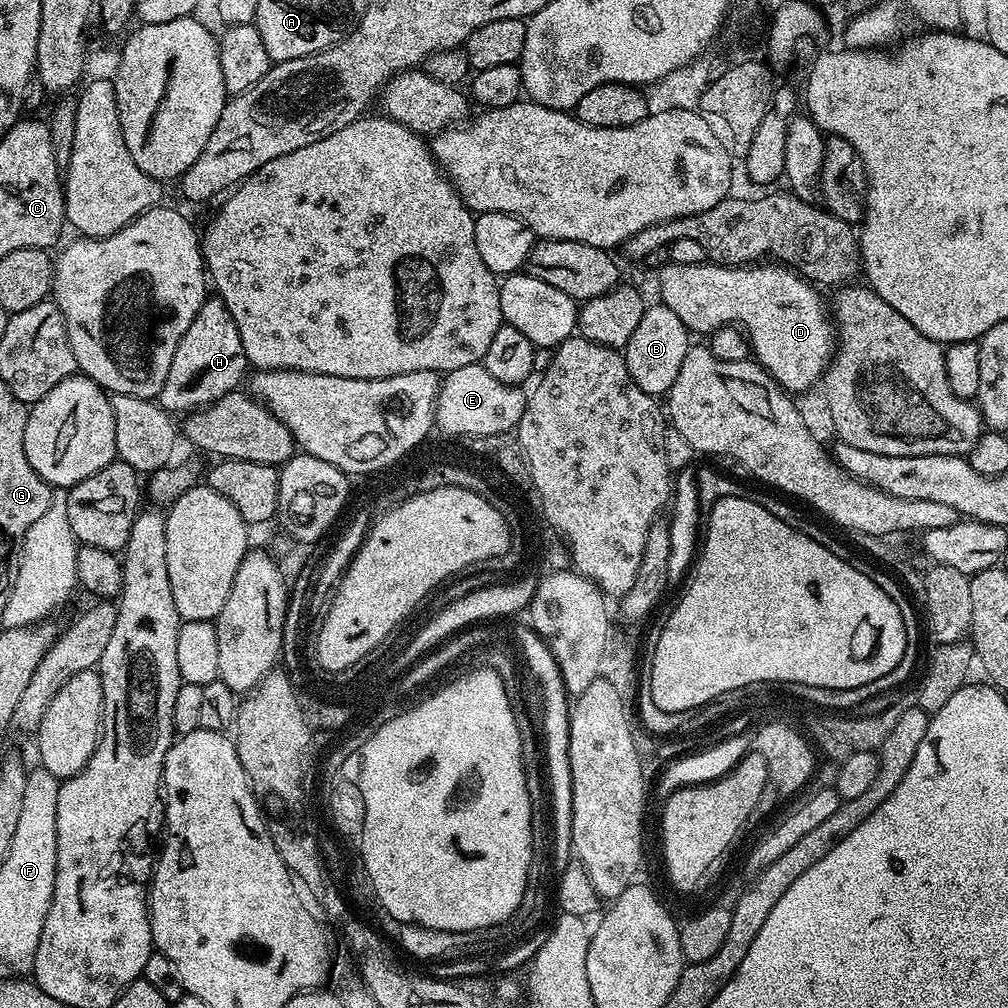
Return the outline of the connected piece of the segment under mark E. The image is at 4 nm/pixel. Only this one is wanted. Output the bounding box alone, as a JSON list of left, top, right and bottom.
[435,363,528,434]

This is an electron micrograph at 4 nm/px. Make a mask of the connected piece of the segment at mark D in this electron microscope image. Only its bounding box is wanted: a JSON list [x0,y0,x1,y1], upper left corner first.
[659,262,838,394]

